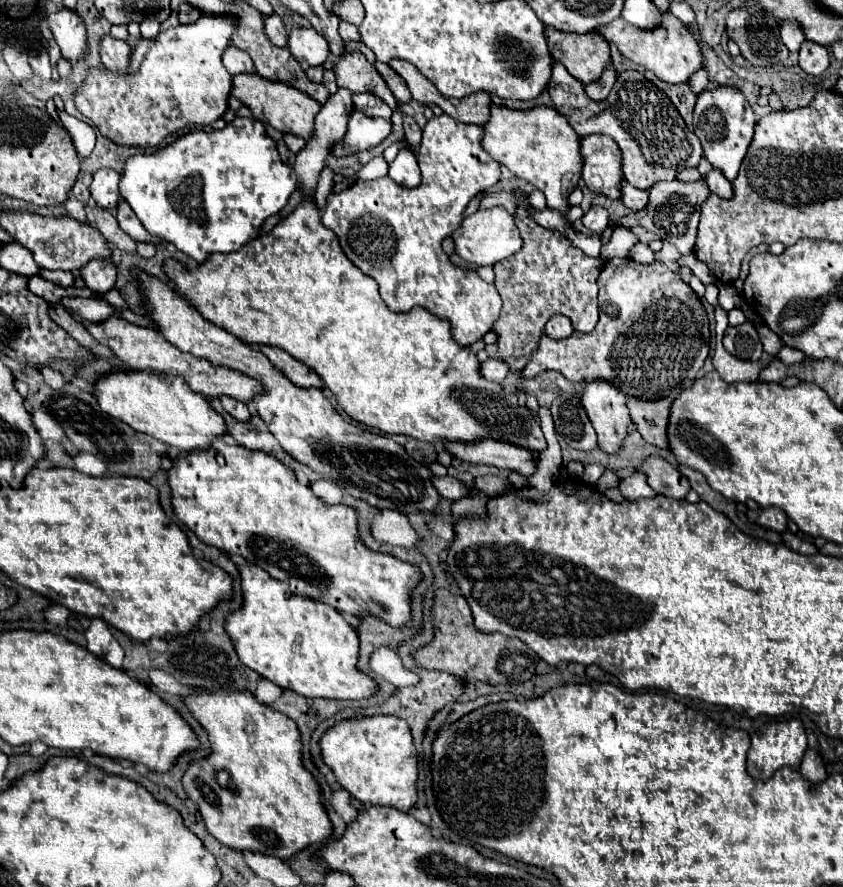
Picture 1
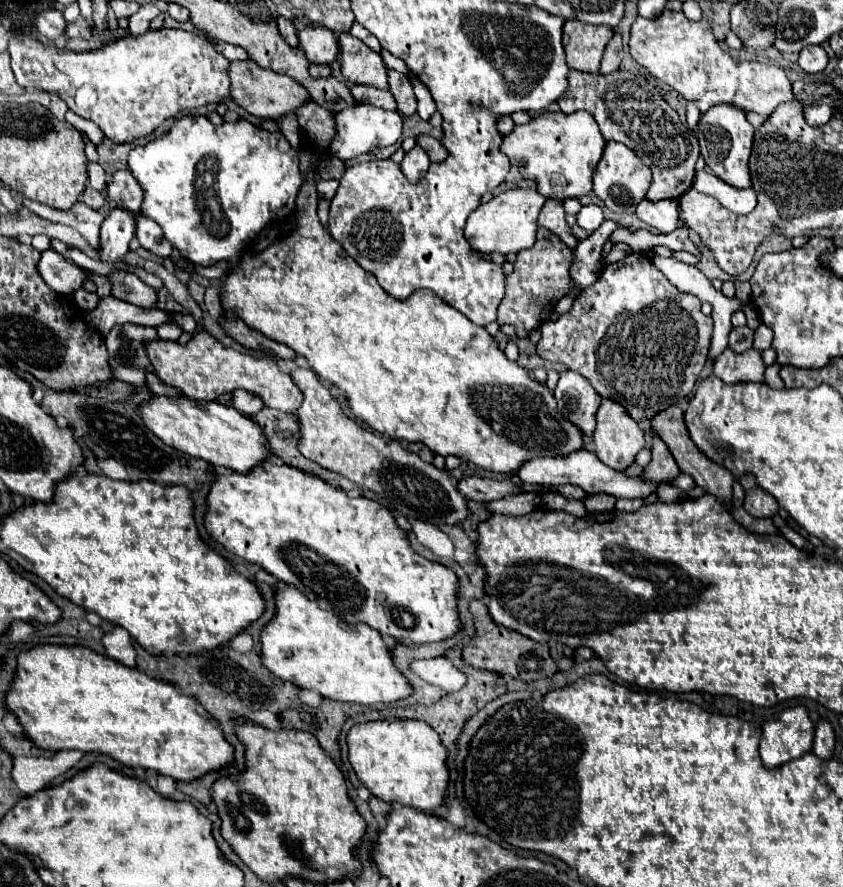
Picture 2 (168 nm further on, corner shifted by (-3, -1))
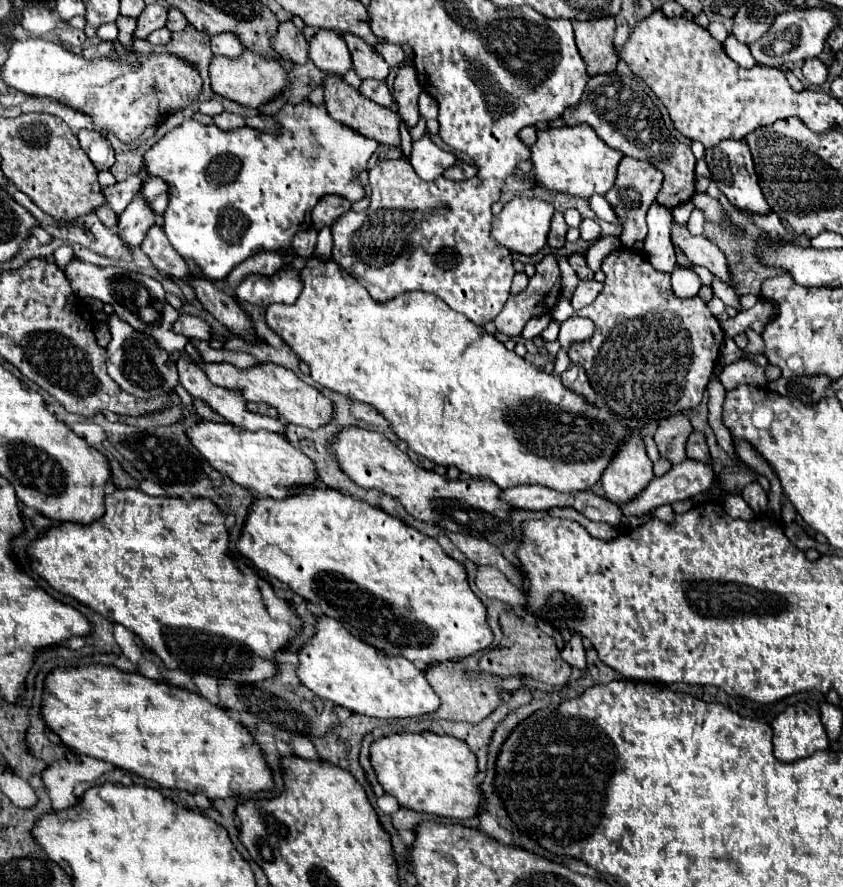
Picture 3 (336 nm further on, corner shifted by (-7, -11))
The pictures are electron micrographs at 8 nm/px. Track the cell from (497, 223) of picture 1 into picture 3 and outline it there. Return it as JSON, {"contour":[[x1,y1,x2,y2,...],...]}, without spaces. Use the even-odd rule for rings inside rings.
{"contour":[[513,198,511,202,507,202,503,206,503,210,499,212,499,216,493,218,493,238,507,246,513,252,525,254,525,256,533,256,537,252,543,250,543,246,547,244,547,234,549,234,549,224,551,224,551,216,553,216,555,208,553,204,539,200,539,198]]}

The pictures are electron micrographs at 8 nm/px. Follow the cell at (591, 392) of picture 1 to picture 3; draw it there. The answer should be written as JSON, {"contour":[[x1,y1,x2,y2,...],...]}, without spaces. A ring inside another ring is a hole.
{"contour":[[631,436,607,466,601,484,605,498,621,506,641,494,653,478,653,462,647,458,643,442,637,436]]}

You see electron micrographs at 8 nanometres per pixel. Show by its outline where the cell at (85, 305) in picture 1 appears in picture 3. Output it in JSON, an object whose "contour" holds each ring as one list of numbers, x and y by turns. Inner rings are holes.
{"contour":[[191,314,179,316,173,330,187,338,197,338,197,340,207,340,207,342,211,340,211,326,199,316,191,316]]}

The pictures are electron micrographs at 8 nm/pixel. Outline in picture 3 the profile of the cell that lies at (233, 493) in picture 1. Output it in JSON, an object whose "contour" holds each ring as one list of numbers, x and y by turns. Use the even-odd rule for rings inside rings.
{"contour":[[301,488,301,494,289,496,285,500,273,500,273,498,257,498,255,504,251,506,251,512,245,520,241,538,237,542,237,550,253,562,255,568,275,576,277,580,281,580,283,584,287,584,295,594,303,596,307,602,317,604,329,618,339,620,349,632,353,632,353,636,359,636,361,640,367,640,367,644,383,650,385,654,391,656,403,656,407,660,411,660,415,666,419,668,427,668,429,664,435,662,449,662,449,660,461,660,465,656,471,656,479,650,485,650,491,642,493,642,493,632,487,624,487,608,483,606,483,602,475,596,475,592,471,590,469,582,467,582,467,570,461,562,453,560,451,556,447,556,443,552,443,548,429,536,421,534,419,530,403,524,399,518,387,514,385,510,379,510,363,500,355,500,351,496,345,496,337,490,329,490,329,488]]}

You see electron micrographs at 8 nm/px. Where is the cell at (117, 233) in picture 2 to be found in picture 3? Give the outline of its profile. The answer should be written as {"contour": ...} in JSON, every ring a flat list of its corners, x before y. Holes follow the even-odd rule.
{"contour":[[139,194,119,216,119,236,127,246,139,246,147,230,155,224,155,212]]}

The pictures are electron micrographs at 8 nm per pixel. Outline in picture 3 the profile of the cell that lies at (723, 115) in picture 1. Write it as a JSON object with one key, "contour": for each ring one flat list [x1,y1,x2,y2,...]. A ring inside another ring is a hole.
{"contour":[[721,140,715,148,705,152,705,160,711,170,711,180,717,184,717,188,727,196,727,200,737,210,749,212,749,214,769,214,771,212,769,204,765,202,765,196,759,188,751,152,749,152,745,140]]}

